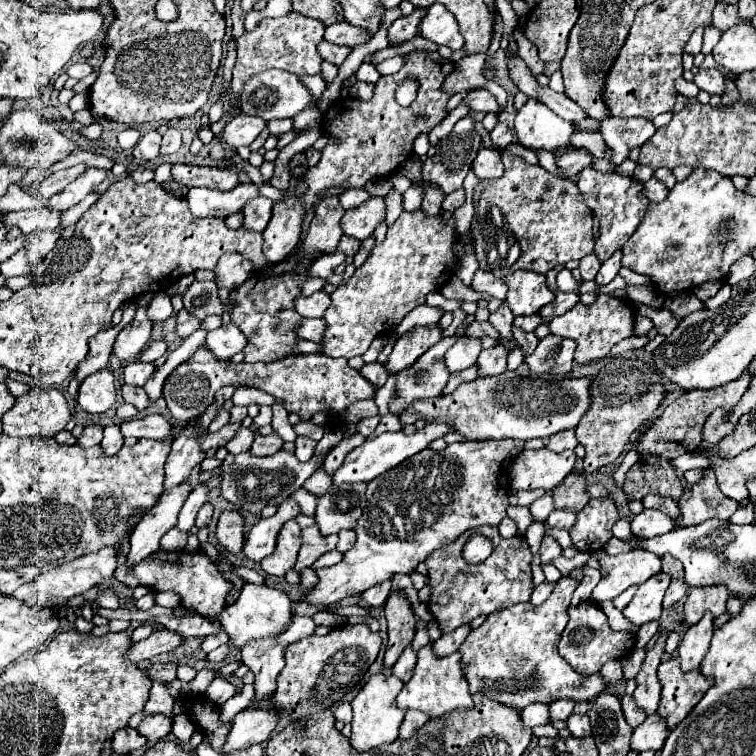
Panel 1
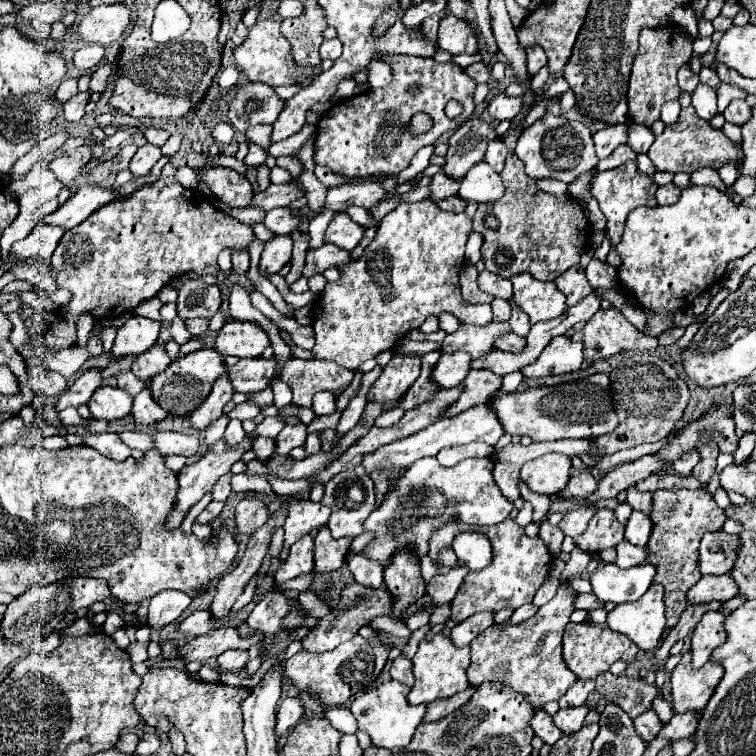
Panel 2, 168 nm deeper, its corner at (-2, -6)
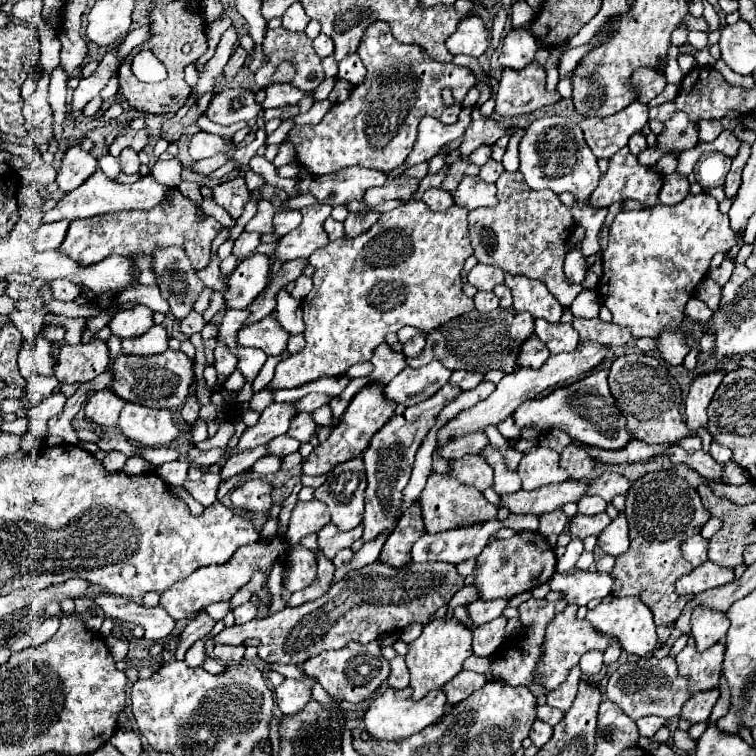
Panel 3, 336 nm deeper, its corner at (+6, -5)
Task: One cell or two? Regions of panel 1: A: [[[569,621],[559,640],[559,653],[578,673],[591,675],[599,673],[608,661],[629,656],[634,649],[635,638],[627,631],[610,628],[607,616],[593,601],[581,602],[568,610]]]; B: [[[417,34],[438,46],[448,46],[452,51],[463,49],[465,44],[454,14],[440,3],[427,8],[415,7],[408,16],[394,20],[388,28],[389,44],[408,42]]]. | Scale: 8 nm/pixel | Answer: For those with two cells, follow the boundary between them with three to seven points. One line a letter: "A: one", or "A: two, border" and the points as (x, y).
A: one
B: two, border (427, 8), (420, 20), (419, 33)

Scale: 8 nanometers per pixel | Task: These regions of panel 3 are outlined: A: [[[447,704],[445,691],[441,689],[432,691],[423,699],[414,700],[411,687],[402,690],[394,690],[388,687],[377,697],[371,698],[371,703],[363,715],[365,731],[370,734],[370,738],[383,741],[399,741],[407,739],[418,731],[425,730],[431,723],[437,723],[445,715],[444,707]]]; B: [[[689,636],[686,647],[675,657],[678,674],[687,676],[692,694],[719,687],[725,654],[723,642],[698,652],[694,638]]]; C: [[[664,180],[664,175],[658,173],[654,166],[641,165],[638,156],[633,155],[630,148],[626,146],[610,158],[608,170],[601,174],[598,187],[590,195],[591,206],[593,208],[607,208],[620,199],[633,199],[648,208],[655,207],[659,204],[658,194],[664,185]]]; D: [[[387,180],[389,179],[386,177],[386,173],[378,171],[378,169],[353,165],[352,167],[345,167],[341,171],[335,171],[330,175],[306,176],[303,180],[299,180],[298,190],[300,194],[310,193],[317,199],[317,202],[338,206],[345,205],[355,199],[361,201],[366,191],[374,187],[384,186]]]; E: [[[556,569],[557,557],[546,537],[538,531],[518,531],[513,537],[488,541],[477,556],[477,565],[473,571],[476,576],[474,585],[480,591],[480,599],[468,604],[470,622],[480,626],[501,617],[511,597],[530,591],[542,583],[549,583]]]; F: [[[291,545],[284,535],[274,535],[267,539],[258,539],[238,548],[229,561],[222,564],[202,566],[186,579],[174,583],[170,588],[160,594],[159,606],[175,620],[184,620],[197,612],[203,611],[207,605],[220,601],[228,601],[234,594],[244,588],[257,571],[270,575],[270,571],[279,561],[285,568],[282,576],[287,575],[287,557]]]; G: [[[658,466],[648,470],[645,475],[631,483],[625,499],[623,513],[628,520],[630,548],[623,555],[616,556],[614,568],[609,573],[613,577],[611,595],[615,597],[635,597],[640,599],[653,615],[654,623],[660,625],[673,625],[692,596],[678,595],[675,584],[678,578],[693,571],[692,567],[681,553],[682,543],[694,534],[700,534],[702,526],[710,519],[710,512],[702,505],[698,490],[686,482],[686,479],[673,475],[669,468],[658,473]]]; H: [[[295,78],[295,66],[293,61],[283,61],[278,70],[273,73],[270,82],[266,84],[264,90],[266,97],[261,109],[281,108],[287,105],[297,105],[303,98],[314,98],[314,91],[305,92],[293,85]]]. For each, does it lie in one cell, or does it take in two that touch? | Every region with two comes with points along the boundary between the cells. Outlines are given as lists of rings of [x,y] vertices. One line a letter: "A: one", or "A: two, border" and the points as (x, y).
A: one
B: one
C: one
D: one
E: two, border (480, 599), (502, 597), (507, 600)
F: one
G: one
H: two, border (292, 84), (289, 82), (271, 84), (265, 87)

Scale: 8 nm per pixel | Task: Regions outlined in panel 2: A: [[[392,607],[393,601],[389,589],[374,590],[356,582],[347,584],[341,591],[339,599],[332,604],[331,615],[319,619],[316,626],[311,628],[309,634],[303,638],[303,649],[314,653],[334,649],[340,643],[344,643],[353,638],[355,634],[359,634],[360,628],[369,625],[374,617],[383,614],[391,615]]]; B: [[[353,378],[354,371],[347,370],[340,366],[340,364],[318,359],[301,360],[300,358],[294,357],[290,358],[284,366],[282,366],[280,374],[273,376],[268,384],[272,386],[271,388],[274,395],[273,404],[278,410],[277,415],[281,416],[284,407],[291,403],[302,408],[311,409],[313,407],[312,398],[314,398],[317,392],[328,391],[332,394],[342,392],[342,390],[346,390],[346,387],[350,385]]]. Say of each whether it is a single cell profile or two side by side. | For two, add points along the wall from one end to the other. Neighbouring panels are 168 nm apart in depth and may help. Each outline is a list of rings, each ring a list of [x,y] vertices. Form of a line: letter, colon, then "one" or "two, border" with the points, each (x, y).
A: one
B: two, border (271, 385), (276, 379), (283, 381), (291, 391), (292, 402)

